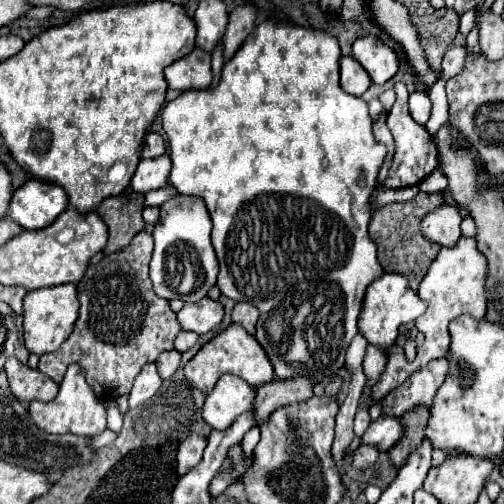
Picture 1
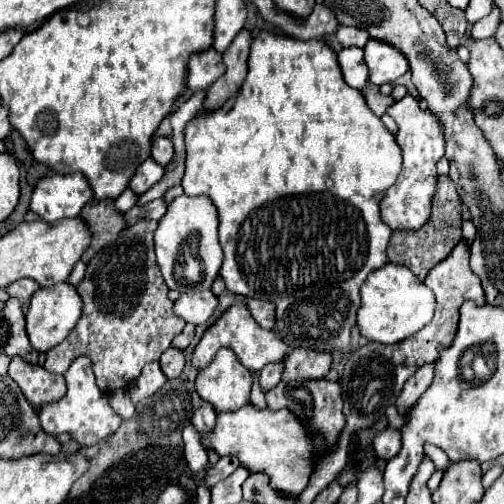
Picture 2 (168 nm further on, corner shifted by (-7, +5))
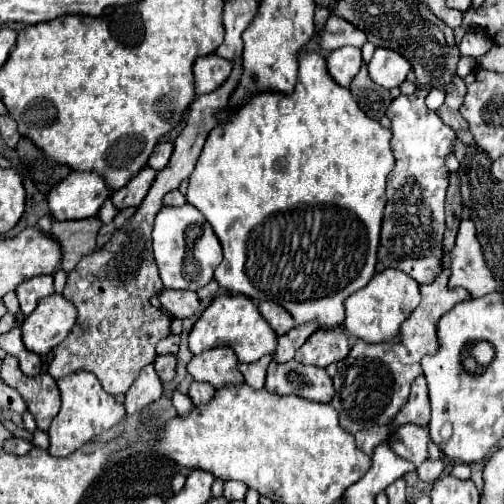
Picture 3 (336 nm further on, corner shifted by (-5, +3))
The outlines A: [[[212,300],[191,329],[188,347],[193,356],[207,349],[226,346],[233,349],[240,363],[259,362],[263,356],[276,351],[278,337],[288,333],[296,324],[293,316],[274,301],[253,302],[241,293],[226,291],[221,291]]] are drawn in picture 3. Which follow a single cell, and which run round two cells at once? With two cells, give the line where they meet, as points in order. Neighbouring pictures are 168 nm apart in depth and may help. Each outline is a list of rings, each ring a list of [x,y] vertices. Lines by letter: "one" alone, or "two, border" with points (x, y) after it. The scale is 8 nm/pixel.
A: two, border (258, 302), (259, 313), (278, 336)

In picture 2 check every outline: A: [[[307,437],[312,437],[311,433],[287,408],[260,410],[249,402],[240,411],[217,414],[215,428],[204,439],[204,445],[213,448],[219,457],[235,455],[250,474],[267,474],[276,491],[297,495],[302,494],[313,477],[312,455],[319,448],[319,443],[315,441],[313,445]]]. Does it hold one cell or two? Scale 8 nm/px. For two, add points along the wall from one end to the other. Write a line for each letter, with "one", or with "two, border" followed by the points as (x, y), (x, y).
A: one

